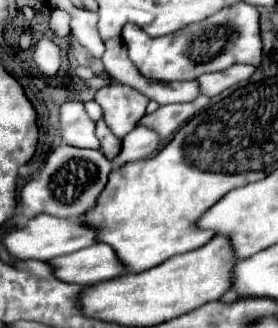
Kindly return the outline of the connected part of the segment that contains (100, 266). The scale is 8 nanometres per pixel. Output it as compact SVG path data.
M102 242L74 254L58 256L50 264L54 266L56 278L80 286L92 286L126 274L126 266L118 260L114 248Z

